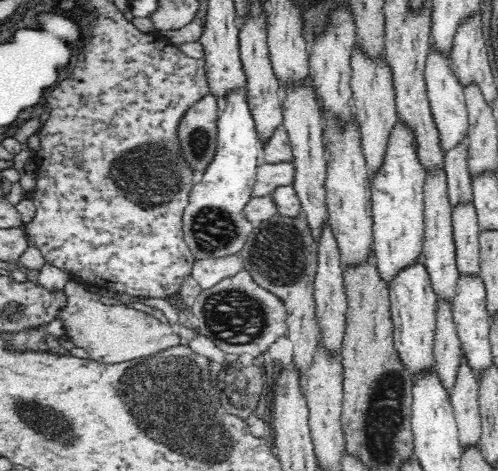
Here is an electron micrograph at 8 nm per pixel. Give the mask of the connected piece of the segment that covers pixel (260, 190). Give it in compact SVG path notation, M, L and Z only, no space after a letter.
M261 160L257 169L254 197L272 195L278 188L294 186L296 182L296 167L293 160L284 162Z

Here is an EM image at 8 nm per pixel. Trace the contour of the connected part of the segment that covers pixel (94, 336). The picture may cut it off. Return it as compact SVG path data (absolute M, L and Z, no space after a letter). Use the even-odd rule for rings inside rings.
M76 279L70 280L65 289L69 294L69 303L61 310L65 336L69 338L68 342L72 340L76 348L84 348L92 360L108 364L133 361L180 342L180 338L168 323L164 324L146 312L123 304L103 304L96 293L84 289L83 283Z

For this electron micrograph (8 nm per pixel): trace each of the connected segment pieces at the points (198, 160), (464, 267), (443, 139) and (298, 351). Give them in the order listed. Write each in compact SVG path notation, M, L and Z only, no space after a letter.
M208 94L193 104L181 120L181 145L185 157L195 171L205 170L214 158L219 115L216 97Z
M460 206L453 210L453 238L455 263L462 277L478 277L480 274L480 229L473 206Z
M431 52L425 70L426 94L432 113L432 121L434 121L436 131L438 131L438 145L440 145L444 154L466 142L469 131L465 94L458 81L456 81L450 65L450 58L444 59L438 53Z
M301 215L298 218L285 218L276 216L272 220L266 220L262 224L257 224L250 235L250 240L246 242L241 254L244 257L243 268L249 270L254 280L264 289L273 292L281 297L284 301L286 311L288 312L288 340L292 342L292 366L298 370L298 380L302 386L307 380L307 372L314 362L318 342L318 326L315 320L315 300L313 297L315 274L317 271L317 253L318 245L315 243L313 236L310 234L307 221Z

